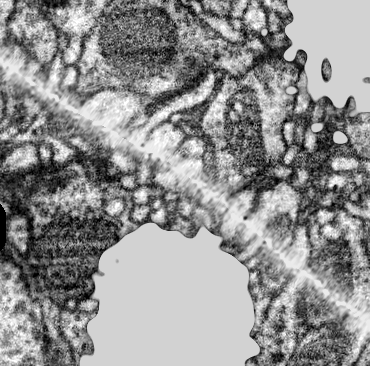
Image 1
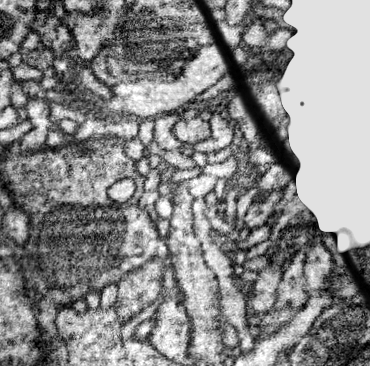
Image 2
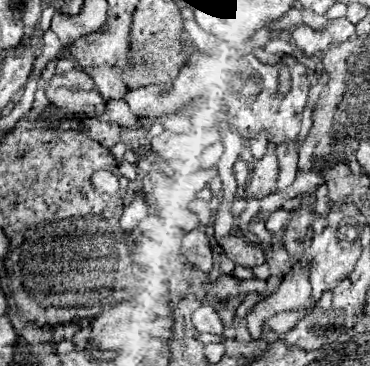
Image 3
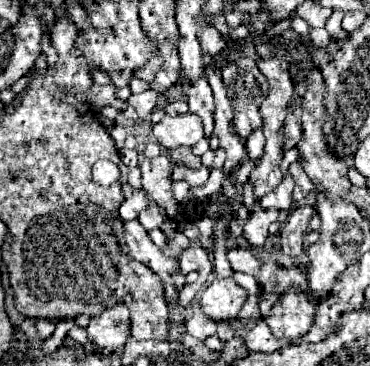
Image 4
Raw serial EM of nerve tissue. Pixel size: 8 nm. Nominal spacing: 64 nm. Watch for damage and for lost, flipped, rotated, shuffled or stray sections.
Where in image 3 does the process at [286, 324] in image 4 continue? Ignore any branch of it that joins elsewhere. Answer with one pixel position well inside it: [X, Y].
[294, 294]

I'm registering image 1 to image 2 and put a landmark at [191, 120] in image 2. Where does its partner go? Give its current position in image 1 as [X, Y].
[167, 125]

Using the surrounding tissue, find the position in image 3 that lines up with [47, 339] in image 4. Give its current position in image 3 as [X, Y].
[45, 348]

